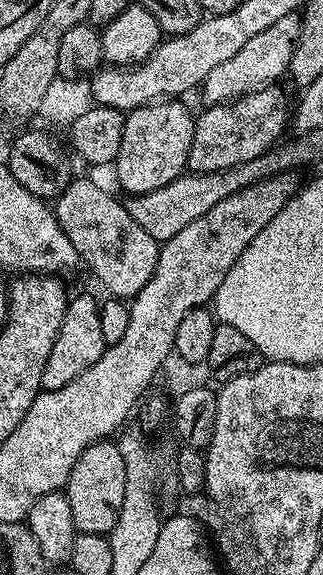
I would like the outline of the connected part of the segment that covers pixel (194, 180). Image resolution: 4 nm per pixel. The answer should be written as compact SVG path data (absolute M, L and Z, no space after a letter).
M275 145L270 150L265 151L260 157L252 157L252 161L244 161L232 169L223 171L208 171L205 173L183 173L176 177L176 181L168 181L160 189L152 189L152 193L135 195L129 200L128 206L132 213L132 221L144 229L159 241L165 241L176 237L184 225L192 225L212 205L220 205L224 197L232 197L240 189L244 189L253 183L259 183L262 179L271 179L272 176L280 174L282 171L291 171L298 169L304 157L304 151L300 147L282 147Z

